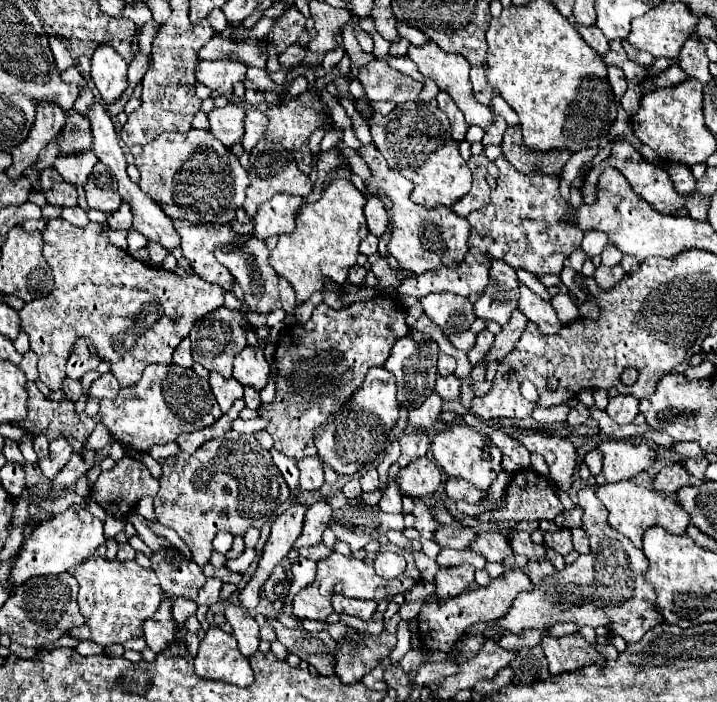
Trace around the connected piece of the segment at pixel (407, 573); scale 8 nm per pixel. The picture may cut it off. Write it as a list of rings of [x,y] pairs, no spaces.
[[[396,548],[398,554],[402,554],[408,562],[406,570],[396,576],[394,580],[384,580],[374,572],[374,554],[368,554],[364,560],[356,560],[352,556],[342,556],[338,552],[332,552],[328,558],[318,562],[316,568],[316,580],[312,584],[308,584],[306,588],[302,588],[296,596],[294,596],[294,614],[298,618],[310,618],[310,620],[320,620],[324,622],[326,618],[333,612],[331,605],[332,594],[342,594],[346,598],[360,598],[360,600],[382,600],[386,596],[394,596],[398,592],[410,590],[414,584],[420,582],[420,572],[412,560],[412,556],[408,556],[404,550]]]

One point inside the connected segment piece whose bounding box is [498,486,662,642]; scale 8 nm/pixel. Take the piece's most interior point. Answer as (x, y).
(607, 588)

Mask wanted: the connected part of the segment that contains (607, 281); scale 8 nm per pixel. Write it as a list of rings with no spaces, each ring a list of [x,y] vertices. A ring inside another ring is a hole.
[[[618,264],[618,266],[612,266],[612,268],[606,268],[606,266],[598,266],[596,272],[594,272],[594,280],[598,282],[600,288],[614,288],[622,278],[624,278],[624,268]]]

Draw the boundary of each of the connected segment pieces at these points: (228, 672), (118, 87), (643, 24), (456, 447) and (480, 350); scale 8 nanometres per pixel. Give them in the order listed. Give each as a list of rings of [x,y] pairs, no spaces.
[[[212,626],[200,642],[194,670],[206,680],[224,680],[236,686],[250,686],[254,682],[250,662],[240,654],[236,638],[218,626]]]
[[[98,46],[96,52],[92,54],[92,82],[96,84],[100,96],[112,104],[120,94],[126,90],[128,80],[126,80],[126,70],[128,64],[126,60],[112,48],[112,46]]]
[[[662,2],[660,6],[652,8],[648,14],[632,20],[632,30],[630,30],[626,40],[636,50],[644,50],[644,52],[652,54],[654,58],[678,58],[680,46],[690,36],[692,26],[696,26],[696,22],[692,22],[692,18],[688,14],[688,8],[682,6],[682,2],[676,2],[676,4]]]
[[[452,426],[440,434],[434,436],[432,440],[432,452],[434,460],[442,468],[446,476],[458,476],[468,482],[472,482],[478,490],[488,490],[490,484],[496,480],[502,462],[502,452],[498,446],[494,446],[486,436],[476,432],[474,428],[468,426]]]
[[[482,330],[482,332],[476,336],[474,348],[468,352],[468,358],[470,358],[472,366],[474,366],[476,362],[480,362],[480,358],[484,358],[484,354],[490,350],[492,342],[494,342],[494,334],[488,332],[488,330]]]

